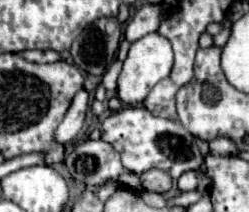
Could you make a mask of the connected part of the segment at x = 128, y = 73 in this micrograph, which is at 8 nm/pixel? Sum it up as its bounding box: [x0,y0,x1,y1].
[117,32,173,106]

